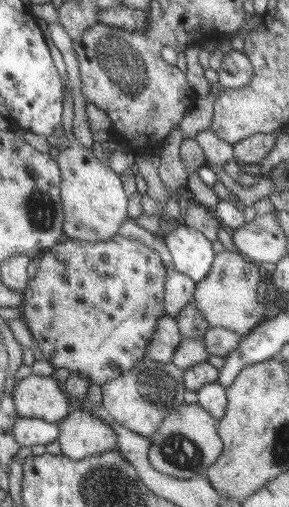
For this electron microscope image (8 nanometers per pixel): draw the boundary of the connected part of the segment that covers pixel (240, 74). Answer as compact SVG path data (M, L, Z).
M232 49L223 55L217 73L224 88L241 88L254 77L254 64L245 53Z

